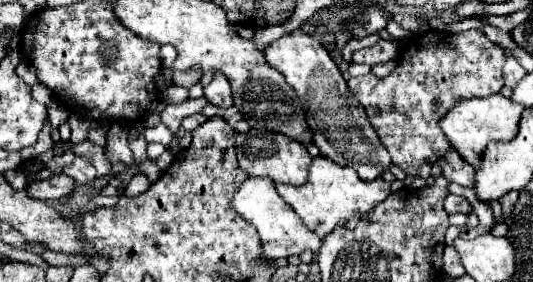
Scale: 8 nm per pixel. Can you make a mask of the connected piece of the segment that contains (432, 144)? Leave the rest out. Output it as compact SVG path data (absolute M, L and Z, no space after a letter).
M471 29L461 35L453 35L453 41L449 41L449 35L427 45L423 45L421 39L413 40L401 49L397 67L391 75L377 77L369 73L363 77L351 77L347 85L355 99L365 107L365 113L393 163L407 175L427 179L437 155L445 155L449 149L449 141L441 135L437 119L441 119L457 99L489 97L499 93L503 87L503 63L503 51L491 43L485 33Z

